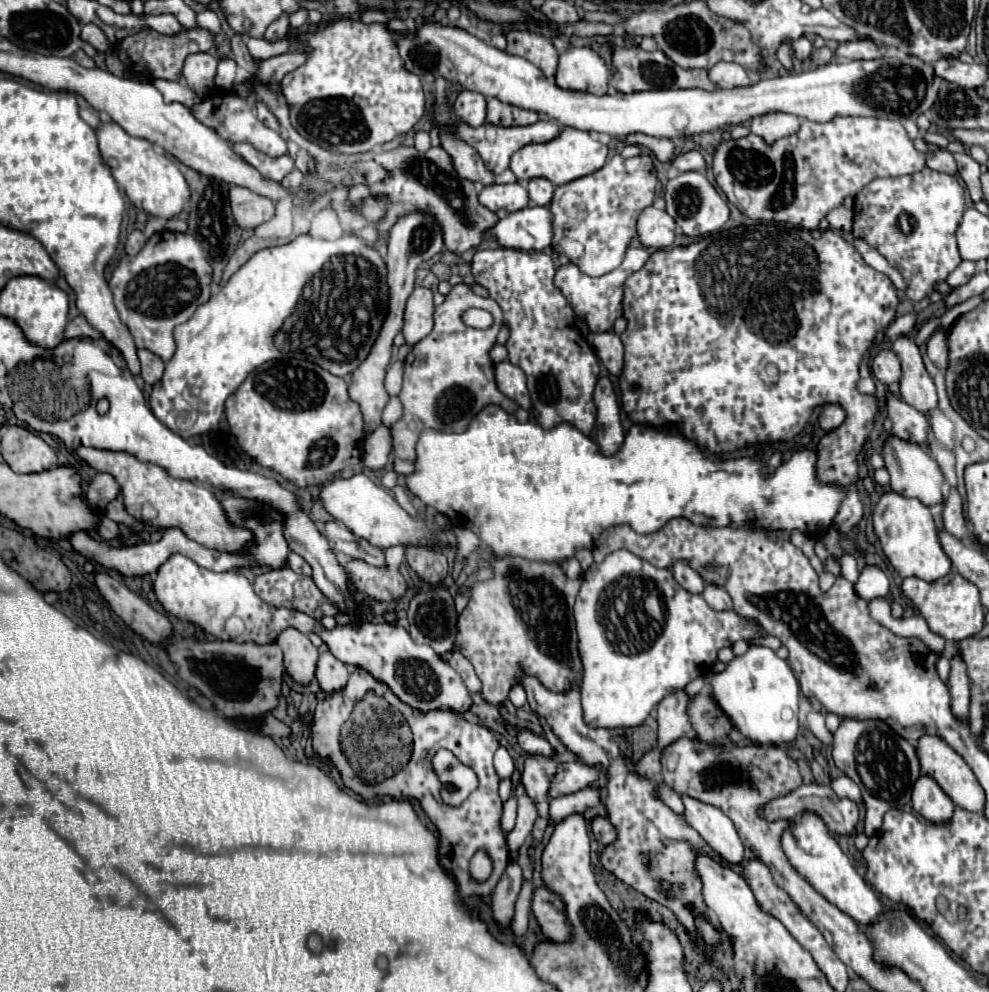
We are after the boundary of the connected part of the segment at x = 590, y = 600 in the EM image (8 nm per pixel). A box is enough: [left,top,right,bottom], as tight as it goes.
[574,549,768,727]

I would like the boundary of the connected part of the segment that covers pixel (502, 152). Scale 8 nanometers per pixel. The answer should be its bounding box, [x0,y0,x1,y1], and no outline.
[452,121,562,175]

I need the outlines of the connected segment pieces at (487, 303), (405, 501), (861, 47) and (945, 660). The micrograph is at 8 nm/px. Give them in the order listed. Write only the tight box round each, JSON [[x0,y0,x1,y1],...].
[[390,283,518,461],[392,485,416,515],[836,41,886,61],[936,645,954,681]]

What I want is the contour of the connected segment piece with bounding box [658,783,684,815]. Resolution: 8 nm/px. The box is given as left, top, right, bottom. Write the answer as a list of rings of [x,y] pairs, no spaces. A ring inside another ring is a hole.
[[[660,783],[660,797],[662,797],[662,801],[670,807],[670,809],[674,809],[676,813],[684,813],[684,805],[682,805],[682,801],[680,801],[680,795],[676,793],[676,791],[672,791],[670,787],[666,787],[664,783]]]

